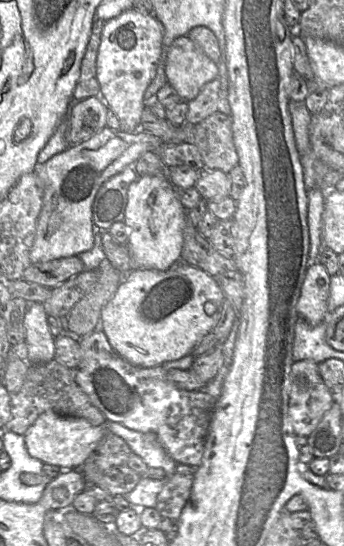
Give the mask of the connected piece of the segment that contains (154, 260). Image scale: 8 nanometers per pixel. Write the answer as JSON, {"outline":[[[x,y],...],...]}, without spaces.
{"outline":[[[144,175],[130,184],[127,197],[123,221],[128,228],[134,270],[167,270],[177,265],[181,260],[185,225],[185,209],[180,202],[178,189],[168,179]]]}

